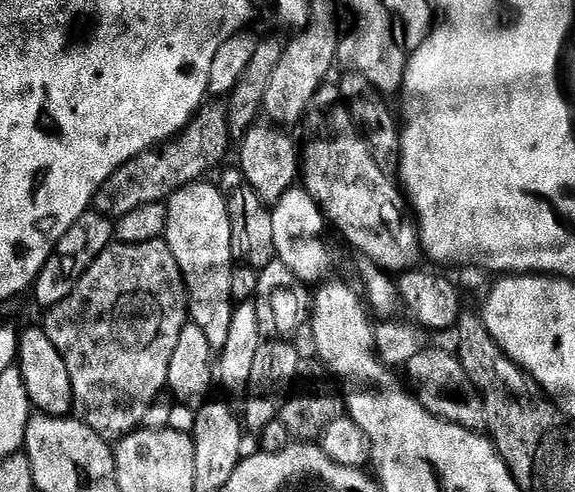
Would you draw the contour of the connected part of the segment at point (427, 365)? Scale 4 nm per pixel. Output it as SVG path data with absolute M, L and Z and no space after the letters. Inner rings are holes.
M428 348L418 352L417 356L405 365L406 381L414 396L433 416L446 422L457 424L466 430L483 432L487 429L485 404L469 376L465 376L465 368L461 368L458 357L447 350Z

